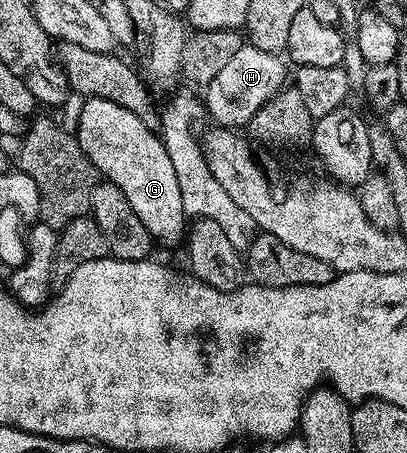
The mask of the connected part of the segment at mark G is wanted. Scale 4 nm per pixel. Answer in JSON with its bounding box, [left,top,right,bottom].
[74,98,186,244]

